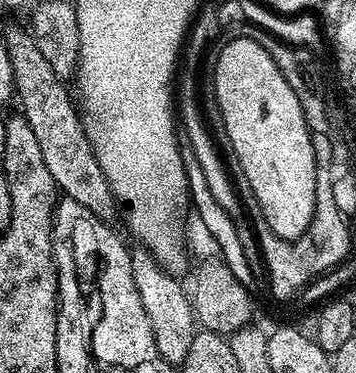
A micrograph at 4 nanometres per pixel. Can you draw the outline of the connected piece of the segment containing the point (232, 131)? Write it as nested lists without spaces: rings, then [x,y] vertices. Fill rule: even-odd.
[[[235,35],[219,53],[214,63],[214,86],[216,87],[216,103],[220,107],[222,129],[230,140],[230,149],[246,176],[246,185],[258,204],[261,220],[272,227],[282,241],[294,241],[304,231],[308,231],[308,223],[314,218],[316,207],[316,161],[312,147],[312,134],[304,119],[304,111],[300,111],[300,101],[296,99],[296,91],[288,87],[288,79],[276,67],[272,55],[260,47],[252,39]]]

